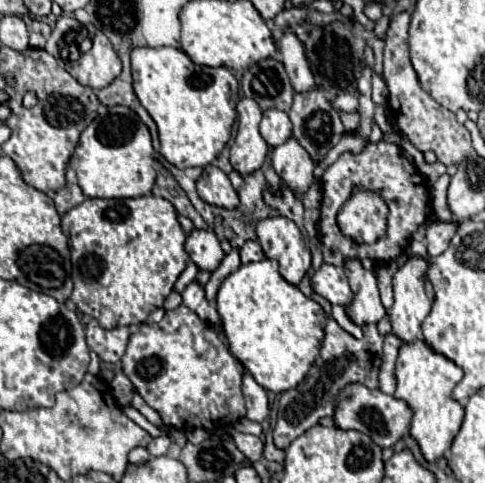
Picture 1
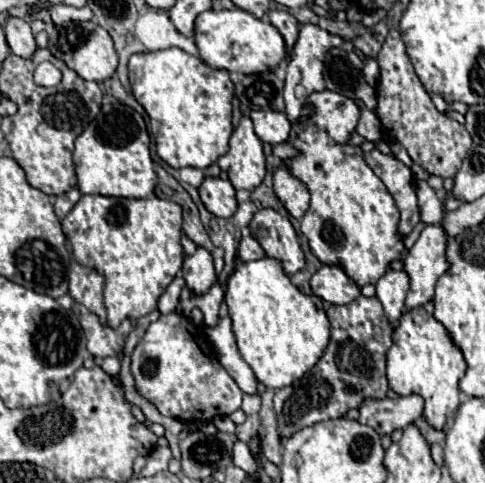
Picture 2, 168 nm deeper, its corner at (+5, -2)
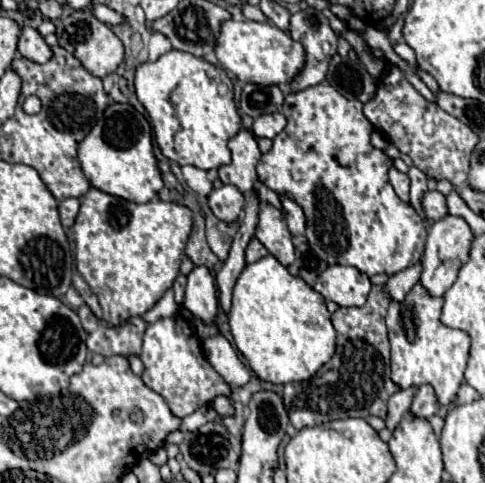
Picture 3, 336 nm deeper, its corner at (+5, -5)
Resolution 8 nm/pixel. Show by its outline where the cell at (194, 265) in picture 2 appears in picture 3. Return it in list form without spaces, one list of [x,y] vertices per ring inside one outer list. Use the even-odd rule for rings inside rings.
[[[198,265],[190,271],[186,283],[186,299],[182,303],[194,317],[202,319],[206,325],[214,325],[218,299],[216,299],[216,285],[214,277],[210,275],[208,267]]]

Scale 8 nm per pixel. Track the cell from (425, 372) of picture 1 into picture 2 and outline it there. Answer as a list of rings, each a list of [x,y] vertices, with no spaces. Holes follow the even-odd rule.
[[[432,302],[424,304],[424,306],[416,306],[408,312],[402,312],[402,316],[398,318],[398,326],[394,328],[394,344],[388,350],[388,382],[390,388],[400,394],[400,396],[408,396],[408,394],[420,394],[426,402],[424,406],[424,418],[438,430],[444,428],[444,424],[448,422],[448,416],[454,416],[454,412],[458,410],[458,380],[464,376],[466,372],[466,360],[460,352],[460,348],[456,348],[456,344],[452,344],[452,336],[448,336],[448,330],[444,328],[444,324],[440,324],[434,316],[432,316]]]

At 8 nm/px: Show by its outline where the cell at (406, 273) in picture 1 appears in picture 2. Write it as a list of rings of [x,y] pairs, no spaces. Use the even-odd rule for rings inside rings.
[[[428,224],[408,250],[404,270],[410,276],[406,310],[422,306],[434,298],[436,280],[450,268],[446,258],[448,236],[440,224]]]

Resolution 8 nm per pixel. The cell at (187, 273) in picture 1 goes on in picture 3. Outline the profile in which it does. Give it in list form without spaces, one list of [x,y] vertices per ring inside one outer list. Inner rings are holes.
[[[168,289],[168,291],[164,293],[164,297],[144,315],[144,321],[154,323],[154,321],[160,319],[160,317],[168,317],[168,315],[176,315],[176,313],[178,313],[178,305],[176,305],[176,301],[174,301],[174,291]]]

